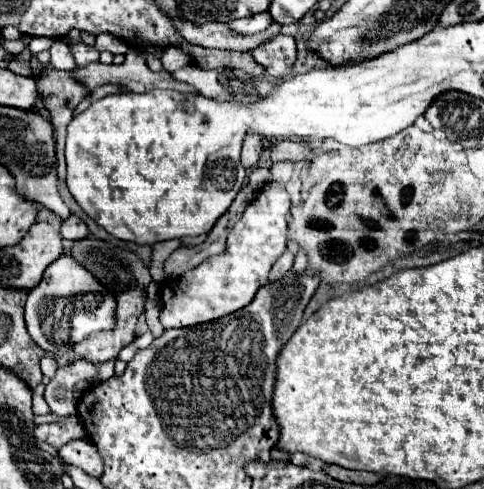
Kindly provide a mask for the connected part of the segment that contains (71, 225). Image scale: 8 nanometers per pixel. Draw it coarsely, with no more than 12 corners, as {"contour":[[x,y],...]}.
{"contour":[[77,215],[61,223],[63,239],[87,237],[87,225]]}

